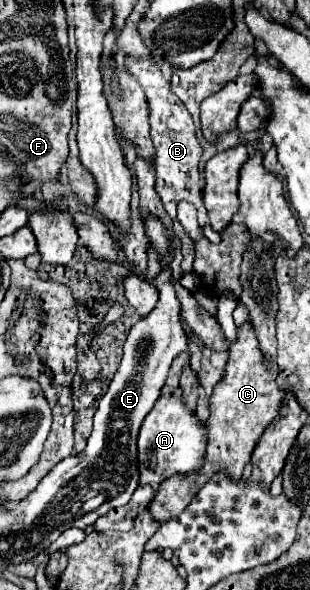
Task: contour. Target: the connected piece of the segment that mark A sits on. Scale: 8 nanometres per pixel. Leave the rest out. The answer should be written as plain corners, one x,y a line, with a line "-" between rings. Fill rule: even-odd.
180,391
172,395
162,395
156,401
152,413
144,419
138,435
138,463
140,463
140,485
158,487
164,479
176,473
192,473
204,463
208,433
206,425
188,409
182,401

